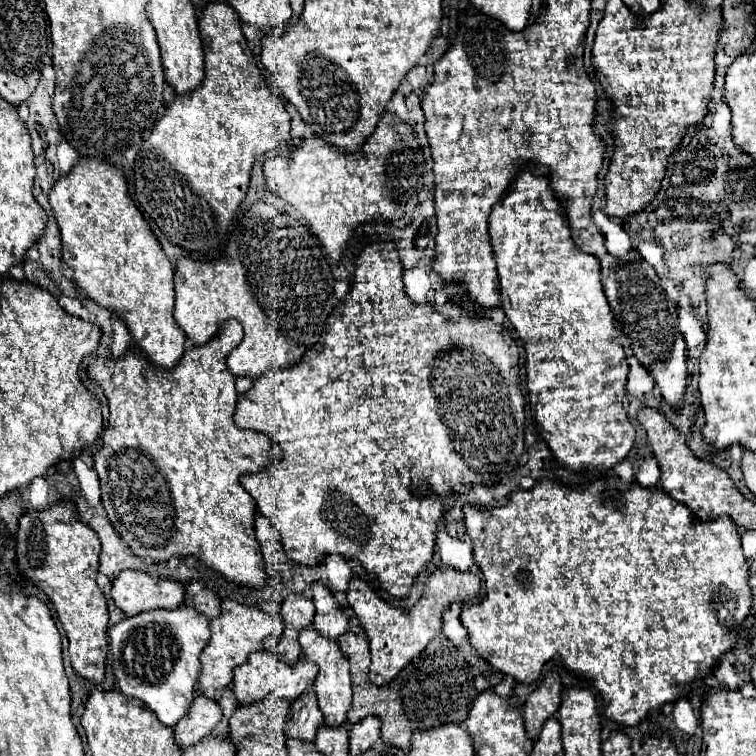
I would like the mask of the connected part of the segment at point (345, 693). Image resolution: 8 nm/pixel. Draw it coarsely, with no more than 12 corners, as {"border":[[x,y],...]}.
{"border":[[302,630],[302,654],[326,724],[340,726],[352,704],[348,658],[336,640]]}

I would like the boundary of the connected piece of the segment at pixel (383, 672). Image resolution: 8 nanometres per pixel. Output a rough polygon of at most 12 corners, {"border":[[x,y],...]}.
{"border":[[438,564],[410,610],[352,576],[346,598],[388,684],[440,632],[444,608],[480,592]]}

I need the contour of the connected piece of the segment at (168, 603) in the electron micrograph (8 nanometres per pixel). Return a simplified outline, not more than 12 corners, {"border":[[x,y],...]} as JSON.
{"border":[[140,570],[112,580],[112,600],[126,616],[174,610],[184,584]]}

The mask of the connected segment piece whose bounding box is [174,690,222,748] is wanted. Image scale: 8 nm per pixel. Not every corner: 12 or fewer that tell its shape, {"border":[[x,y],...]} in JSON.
{"border":[[196,690],[174,726],[180,748],[212,734],[222,708]]}

